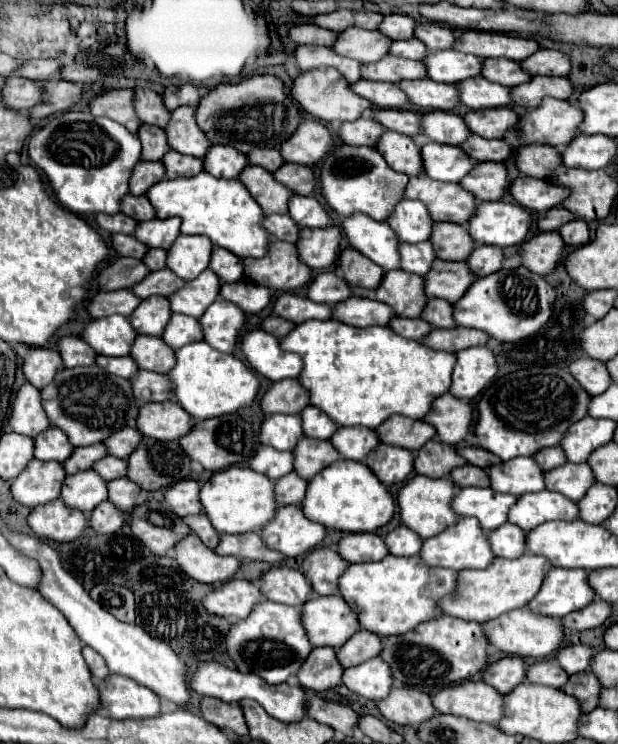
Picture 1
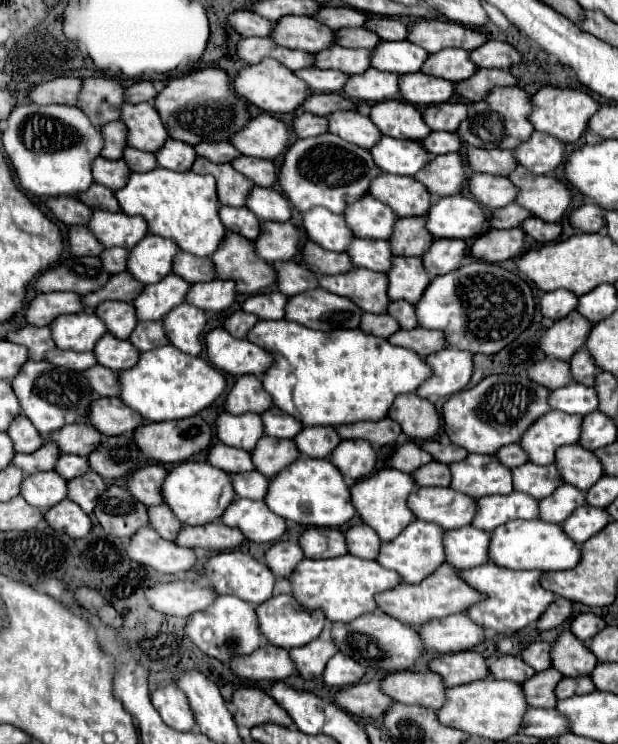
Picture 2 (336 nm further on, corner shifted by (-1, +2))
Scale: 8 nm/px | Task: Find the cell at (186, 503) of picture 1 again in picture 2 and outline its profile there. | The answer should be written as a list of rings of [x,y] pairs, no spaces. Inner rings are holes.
[[[145,465],[131,473],[131,477],[127,479],[127,489],[143,505],[159,505],[163,503],[163,499],[159,497],[163,475],[167,475],[167,471],[161,465]]]

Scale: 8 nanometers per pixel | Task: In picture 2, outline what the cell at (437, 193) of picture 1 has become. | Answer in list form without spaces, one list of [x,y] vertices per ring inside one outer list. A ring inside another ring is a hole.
[[[379,173],[371,181],[369,195],[389,205],[397,217],[421,217],[431,207],[431,195],[413,177]]]

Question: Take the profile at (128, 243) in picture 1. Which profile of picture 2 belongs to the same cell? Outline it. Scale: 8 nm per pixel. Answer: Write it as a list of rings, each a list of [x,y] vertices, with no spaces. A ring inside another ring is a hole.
[[[73,225],[67,233],[67,241],[69,241],[69,251],[71,255],[99,255],[103,251],[103,245],[99,245],[99,241],[95,241],[95,235],[83,227],[83,225]]]

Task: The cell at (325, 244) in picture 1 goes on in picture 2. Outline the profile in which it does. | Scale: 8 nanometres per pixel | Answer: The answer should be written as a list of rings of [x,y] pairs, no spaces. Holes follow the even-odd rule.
[[[261,223],[259,237],[253,241],[257,257],[267,263],[273,261],[289,261],[299,253],[301,233],[287,223]]]

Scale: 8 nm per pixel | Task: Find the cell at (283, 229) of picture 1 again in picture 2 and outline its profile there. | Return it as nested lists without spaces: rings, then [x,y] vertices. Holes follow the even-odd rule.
[[[219,207],[219,219],[227,231],[239,233],[247,239],[255,239],[259,235],[259,219],[247,207]]]

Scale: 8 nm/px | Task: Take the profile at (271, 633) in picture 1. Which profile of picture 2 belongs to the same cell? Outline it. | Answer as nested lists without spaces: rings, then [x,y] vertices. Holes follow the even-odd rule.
[[[219,595],[205,611],[193,613],[191,619],[185,623],[183,631],[195,647],[219,661],[229,661],[231,657],[253,653],[255,649],[259,649],[263,639],[255,617],[255,607],[231,595]]]

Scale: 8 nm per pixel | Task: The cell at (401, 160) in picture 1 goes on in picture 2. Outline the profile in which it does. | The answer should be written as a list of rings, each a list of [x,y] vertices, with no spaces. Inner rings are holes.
[[[337,111],[329,117],[329,133],[337,133],[341,139],[355,143],[363,149],[371,149],[375,141],[379,139],[379,131],[375,125],[371,125],[371,119],[367,115],[361,115],[359,111]]]

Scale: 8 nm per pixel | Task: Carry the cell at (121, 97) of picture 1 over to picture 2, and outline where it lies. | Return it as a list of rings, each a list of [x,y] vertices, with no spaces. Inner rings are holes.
[[[55,77],[51,81],[43,81],[27,91],[27,97],[31,103],[37,105],[49,105],[49,103],[61,103],[61,105],[75,105],[75,97],[79,93],[81,79],[75,77]]]

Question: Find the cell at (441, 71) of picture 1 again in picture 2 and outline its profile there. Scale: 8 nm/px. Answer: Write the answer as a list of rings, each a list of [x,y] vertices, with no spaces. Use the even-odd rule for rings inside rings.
[[[381,41],[371,49],[371,67],[389,73],[415,73],[427,59],[427,51],[409,41]]]

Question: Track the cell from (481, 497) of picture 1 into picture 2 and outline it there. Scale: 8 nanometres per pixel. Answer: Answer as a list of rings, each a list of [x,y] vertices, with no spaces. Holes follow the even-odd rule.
[[[419,487],[409,495],[407,507],[413,511],[413,515],[417,519],[427,521],[427,523],[435,523],[435,525],[443,527],[445,531],[469,525],[475,517],[475,499],[471,499],[459,491],[453,491],[449,487]]]

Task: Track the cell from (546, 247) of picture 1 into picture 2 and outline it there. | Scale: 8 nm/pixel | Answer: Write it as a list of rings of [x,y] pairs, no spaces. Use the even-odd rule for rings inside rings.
[[[513,227],[513,229],[491,229],[481,233],[473,245],[471,245],[471,257],[487,263],[499,263],[511,257],[517,257],[523,247],[523,229]]]

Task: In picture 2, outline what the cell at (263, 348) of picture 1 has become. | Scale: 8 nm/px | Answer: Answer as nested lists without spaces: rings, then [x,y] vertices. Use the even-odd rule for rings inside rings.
[[[213,329],[203,337],[207,357],[211,365],[231,375],[263,375],[263,369],[271,363],[271,355],[263,353],[251,341],[235,339],[225,329]]]

